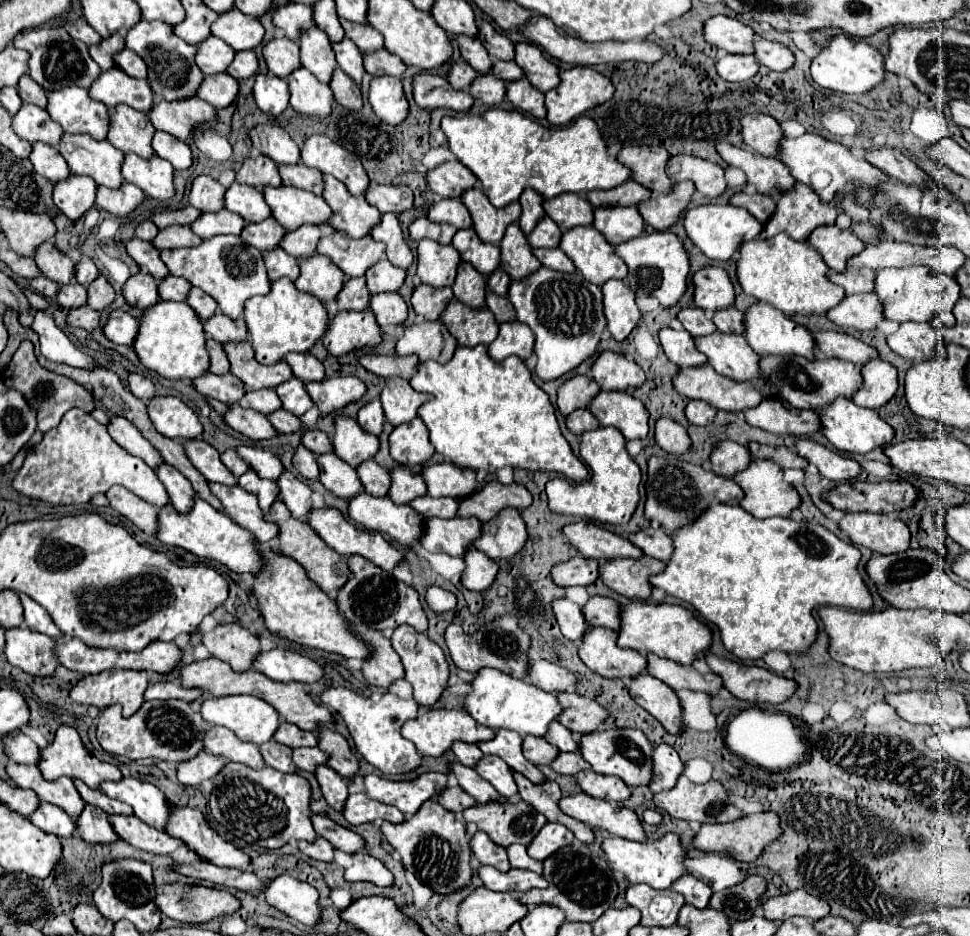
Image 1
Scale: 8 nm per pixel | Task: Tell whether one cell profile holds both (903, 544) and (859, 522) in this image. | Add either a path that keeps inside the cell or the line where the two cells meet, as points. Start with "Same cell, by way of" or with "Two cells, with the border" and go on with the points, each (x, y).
Same cell, by way of (893, 542), (869, 520)

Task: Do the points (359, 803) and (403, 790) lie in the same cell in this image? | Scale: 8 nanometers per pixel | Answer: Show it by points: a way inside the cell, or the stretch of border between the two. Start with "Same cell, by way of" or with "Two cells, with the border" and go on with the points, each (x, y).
Two cells, with the border (365, 792), (365, 795), (371, 799), (397, 807), (403, 813), (404, 818)

